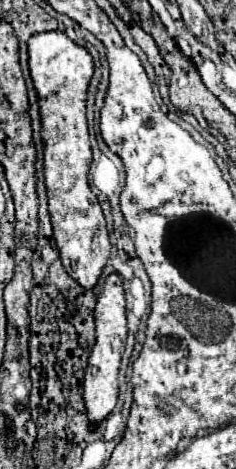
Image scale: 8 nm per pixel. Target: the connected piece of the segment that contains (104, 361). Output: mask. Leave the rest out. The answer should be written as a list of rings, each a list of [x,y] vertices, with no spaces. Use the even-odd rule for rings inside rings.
[[[112,273],[104,281],[104,289],[98,297],[94,317],[96,317],[96,345],[90,353],[88,369],[84,373],[84,403],[86,403],[88,419],[92,423],[100,423],[116,407],[118,369],[120,369],[120,357],[122,357],[122,351],[126,345],[126,307],[124,307],[122,277],[118,273]]]

